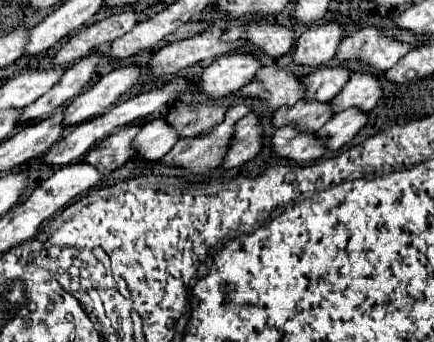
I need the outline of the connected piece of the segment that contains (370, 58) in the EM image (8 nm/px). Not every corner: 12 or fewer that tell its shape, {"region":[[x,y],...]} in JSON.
{"region":[[366,27],[342,39],[336,57],[392,69],[412,47]]}

